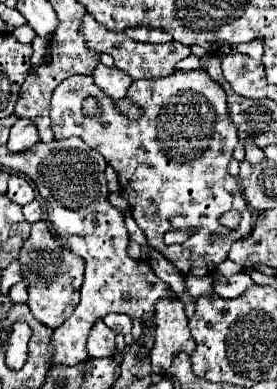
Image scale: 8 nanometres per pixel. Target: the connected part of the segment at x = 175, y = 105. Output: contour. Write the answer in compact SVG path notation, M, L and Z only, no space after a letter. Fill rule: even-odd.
M189 70L157 80L135 80L127 90L127 100L141 108L137 120L121 114L115 108L115 100L99 90L93 76L77 74L63 80L51 98L51 130L55 140L79 136L89 148L97 150L115 168L119 186L127 192L131 214L151 246L183 274L213 274L227 258L231 244L247 238L253 230L249 206L237 180L227 172L239 138L227 112L225 90L205 70ZM85 96L95 96L101 102L103 114L99 118L89 120L83 116L81 102ZM229 210L241 214L235 230L219 222ZM183 228L193 228L193 234L183 244L167 246L163 242L165 232ZM213 234L219 234L219 238L211 240Z

